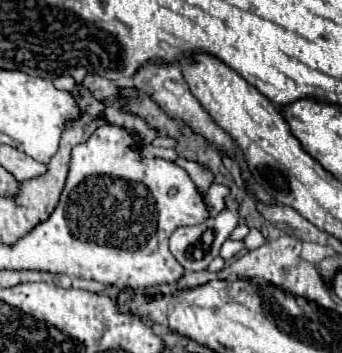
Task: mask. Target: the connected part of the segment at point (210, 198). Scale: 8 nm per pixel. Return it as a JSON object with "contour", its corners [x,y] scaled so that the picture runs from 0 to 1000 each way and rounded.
{"contour":[[[620,521],[608,550],[596,555],[596,578],[614,601],[614,612],[632,612],[637,601],[655,595],[655,561],[667,550],[667,533],[661,527],[643,527],[643,521]]]}

